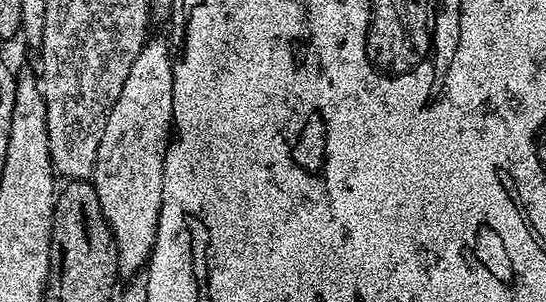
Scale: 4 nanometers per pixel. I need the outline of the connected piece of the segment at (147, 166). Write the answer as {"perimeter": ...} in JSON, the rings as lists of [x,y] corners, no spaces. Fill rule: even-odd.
{"perimeter":[[[160,36],[149,37],[135,62],[128,70],[127,81],[119,98],[106,115],[106,125],[100,138],[100,150],[96,154],[96,166],[92,183],[100,198],[104,218],[110,223],[114,241],[118,247],[118,271],[123,277],[130,278],[147,267],[150,252],[154,249],[158,233],[158,215],[162,205],[164,190],[164,170],[166,154],[172,143],[174,111],[172,110],[172,87],[175,82],[176,62],[170,52],[169,44]]]}

